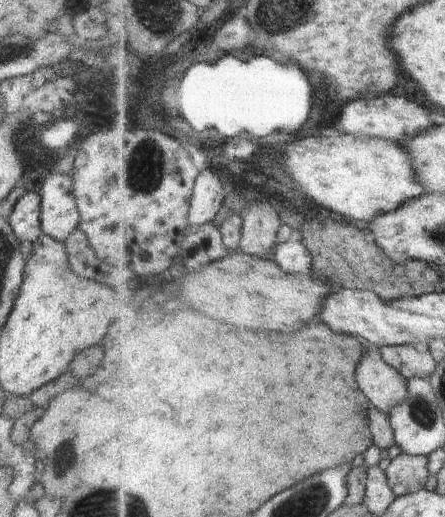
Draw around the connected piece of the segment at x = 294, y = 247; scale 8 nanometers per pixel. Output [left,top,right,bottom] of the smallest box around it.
[276,236,315,275]

